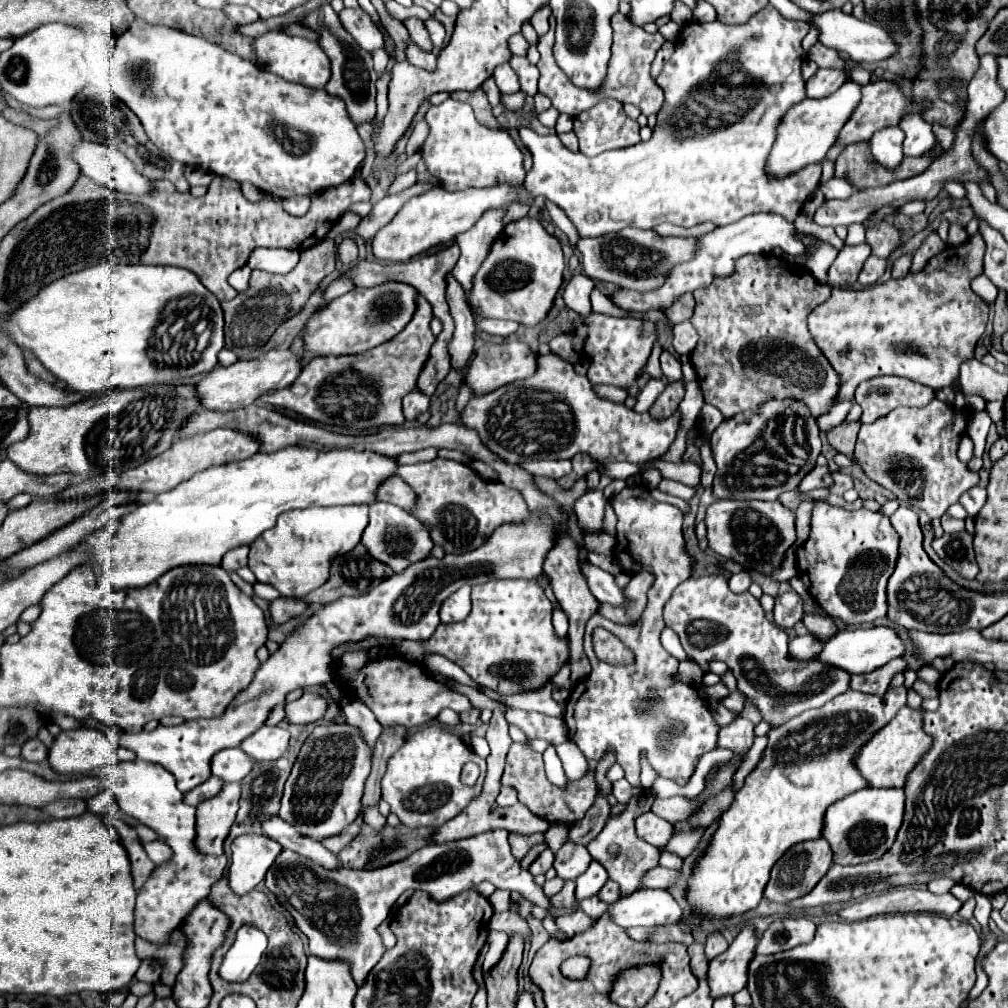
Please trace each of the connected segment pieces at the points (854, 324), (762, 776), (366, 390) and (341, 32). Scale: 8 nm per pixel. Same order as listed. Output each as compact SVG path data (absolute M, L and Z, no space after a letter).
M976 233L962 245L948 245L942 253L932 257L922 271L908 273L904 279L888 279L882 285L866 287L860 291L832 287L828 303L822 303L808 315L808 329L824 357L840 375L840 391L836 403L852 401L854 391L862 381L880 375L906 377L934 389L950 387L956 381L960 365L968 359L974 359L976 345L988 323L988 303L970 289L970 281L982 275L984 251L986 243L982 235Z
M900 685L900 687L890 687L888 693L884 697L876 697L876 695L868 695L868 693L862 693L862 691L854 691L854 689L848 689L846 693L838 695L836 699L832 699L830 703L826 703L824 707L820 709L810 709L810 711L804 711L802 715L790 719L788 723L784 723L784 727L778 727L776 731L770 731L768 733L768 745L766 745L766 751L764 751L764 757L760 759L760 763L752 769L752 773L746 777L746 785L736 793L732 805L728 807L726 813L722 813L720 817L720 827L718 831L714 833L710 845L708 845L708 851L702 859L698 859L696 863L696 869L694 869L694 875L690 879L690 887L688 887L688 901L694 905L698 917L728 917L728 915L738 915L738 913L744 913L744 911L750 911L754 909L760 899L762 899L762 893L764 893L764 887L768 883L768 877L770 877L770 869L772 865L780 859L780 855L784 855L784 851L788 847L792 847L794 843L800 843L800 841L808 841L808 839L818 839L820 833L822 833L822 827L824 827L824 813L826 809L840 801L842 797L854 793L854 791L860 791L864 787L868 787L868 781L862 777L862 773L858 771L856 767L856 755L860 753L860 749L868 743L868 739L874 737L874 733L878 733L884 725L888 725L896 713L900 711L900 707L906 705L906 687Z
M420 295L412 321L400 335L382 347L374 347L360 355L312 357L292 385L260 395L258 401L280 409L292 409L294 413L330 427L330 431L336 433L364 433L376 431L384 425L402 425L402 397L416 387L416 379L428 359L430 347L436 341L430 331L430 321L432 307Z
M330 3L310 11L302 21L300 25L306 25L310 31L314 31L318 35L318 45L324 49L324 53L330 57L330 63L332 63L332 77L330 81L326 83L326 91L330 95L336 95L340 97L344 103L346 103L346 109L352 117L352 121L358 125L358 123L368 123L374 119L376 115L376 71L372 67L372 55L368 51L364 51L354 39L352 35L342 27L336 11L330 7Z

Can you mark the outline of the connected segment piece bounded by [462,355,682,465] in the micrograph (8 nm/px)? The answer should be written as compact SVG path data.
M542 355L540 369L526 381L472 397L462 419L464 425L478 431L490 451L508 463L572 459L576 453L588 453L600 465L612 461L646 463L662 457L674 443L680 421L680 411L670 419L652 419L650 413L636 413L626 405L598 397L588 377L576 373L574 365L560 355Z

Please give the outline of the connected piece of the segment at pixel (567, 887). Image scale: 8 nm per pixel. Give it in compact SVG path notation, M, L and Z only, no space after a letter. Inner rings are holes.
M566 881L562 891L552 897L552 905L558 909L568 909L568 907L578 907L578 899L574 897L574 881Z

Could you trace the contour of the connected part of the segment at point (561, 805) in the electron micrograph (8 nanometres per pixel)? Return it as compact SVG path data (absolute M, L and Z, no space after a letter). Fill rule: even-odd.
M512 743L508 757L506 757L506 769L502 775L502 785L514 787L518 791L518 801L526 805L534 815L540 815L548 823L578 823L584 813L594 803L594 771L588 771L584 779L570 781L566 789L560 789L552 785L546 779L544 773L544 761L540 753L534 753L524 743Z

